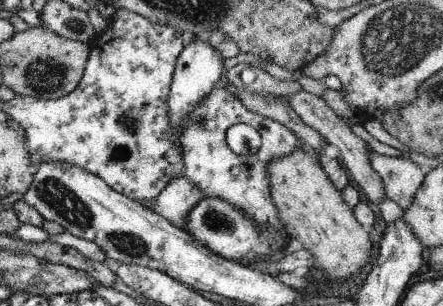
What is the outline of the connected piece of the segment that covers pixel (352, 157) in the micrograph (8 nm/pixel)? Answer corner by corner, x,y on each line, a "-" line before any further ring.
300,90
286,99
289,101
293,112
308,127
317,131
327,143
336,145
338,151
340,151
338,160
345,167
349,179
352,179
352,181
360,187
360,191
366,195
366,199
368,199
370,203
378,205
385,198
385,191
380,177
375,174
375,171
369,166
369,162
367,161
367,143
354,135
349,125
345,124
344,120
336,116
334,112
328,108
328,105
326,105
322,98

